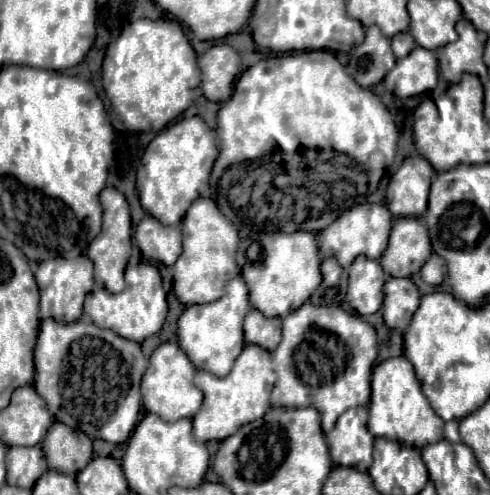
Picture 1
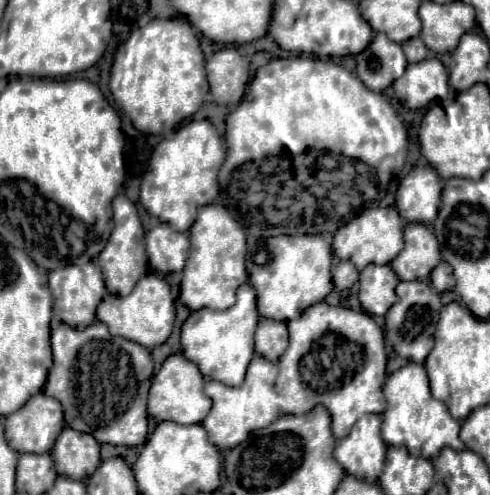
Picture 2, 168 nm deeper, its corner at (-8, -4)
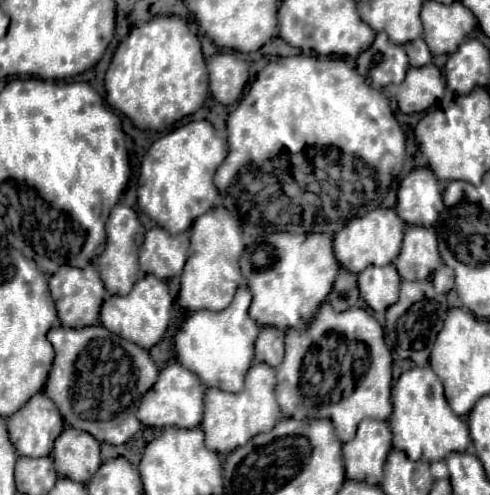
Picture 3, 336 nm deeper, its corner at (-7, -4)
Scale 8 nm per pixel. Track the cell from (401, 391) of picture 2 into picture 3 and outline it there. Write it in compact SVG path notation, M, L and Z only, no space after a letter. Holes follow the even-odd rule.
M413 367L401 373L391 389L391 403L393 413L389 417L389 425L393 433L393 447L405 451L413 461L443 461L453 451L467 451L467 423L447 405L443 385L431 367Z

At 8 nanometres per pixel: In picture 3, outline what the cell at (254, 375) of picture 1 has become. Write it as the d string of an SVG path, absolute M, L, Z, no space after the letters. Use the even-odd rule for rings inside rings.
M253 363L247 377L245 377L245 389L239 393L227 393L215 387L209 387L205 391L205 415L201 421L201 429L205 431L205 441L211 451L229 455L239 445L245 445L251 437L259 433L267 433L267 429L273 429L275 423L281 419L281 409L275 401L275 383L277 375L275 369L267 363Z

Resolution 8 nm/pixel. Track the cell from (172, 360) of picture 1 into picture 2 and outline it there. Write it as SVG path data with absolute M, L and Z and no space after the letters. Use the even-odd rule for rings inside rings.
M182 353L170 355L160 371L152 377L152 387L148 393L148 415L156 421L176 421L182 425L202 423L212 407L212 399L204 393L204 377L200 369L188 361Z

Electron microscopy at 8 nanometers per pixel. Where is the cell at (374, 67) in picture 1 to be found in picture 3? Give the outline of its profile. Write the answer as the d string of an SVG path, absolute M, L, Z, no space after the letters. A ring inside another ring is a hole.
M379 33L373 45L357 57L357 71L371 81L375 89L401 83L407 73L407 53L403 45L395 45L385 33Z

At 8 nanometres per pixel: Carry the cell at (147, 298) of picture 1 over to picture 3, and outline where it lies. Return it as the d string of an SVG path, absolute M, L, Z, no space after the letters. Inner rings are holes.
M145 275L137 281L137 285L131 289L129 295L109 295L103 301L99 321L105 329L111 329L113 333L119 333L121 337L127 337L127 341L135 341L143 349L151 349L161 341L161 337L167 331L169 319L171 319L171 305L173 299L167 291L167 283L163 279L157 279L155 275Z

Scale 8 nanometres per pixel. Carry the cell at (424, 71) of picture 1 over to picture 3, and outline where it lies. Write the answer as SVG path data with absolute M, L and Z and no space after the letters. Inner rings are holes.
M429 63L419 69L411 67L401 85L393 87L393 95L401 113L419 113L435 105L445 93L445 81L437 65Z

